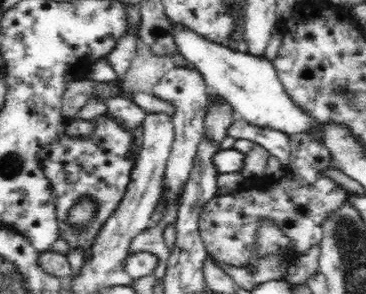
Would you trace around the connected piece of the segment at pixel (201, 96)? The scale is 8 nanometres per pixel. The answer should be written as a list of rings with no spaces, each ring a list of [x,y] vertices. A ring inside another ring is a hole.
[[[171,67],[161,77],[160,81],[152,87],[152,94],[157,99],[169,101],[173,105],[173,113],[170,118],[174,129],[174,140],[165,171],[165,193],[168,199],[168,206],[175,202],[184,192],[185,184],[189,179],[189,173],[195,165],[198,141],[204,131],[204,117],[209,107],[209,88],[207,87],[202,74],[194,67]]]

